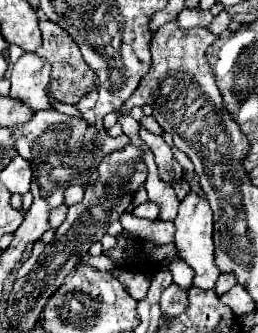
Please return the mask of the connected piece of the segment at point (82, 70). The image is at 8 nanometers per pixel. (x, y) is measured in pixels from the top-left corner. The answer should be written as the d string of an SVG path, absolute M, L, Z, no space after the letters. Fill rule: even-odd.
M43 18L39 22L41 34L43 34L43 44L41 48L35 50L35 56L47 60L51 64L51 82L49 82L49 92L53 94L53 98L57 102L63 104L77 104L79 98L91 90L97 88L97 80L95 80L95 72L83 62L81 54L79 54L79 46L75 44L75 40L55 22Z

